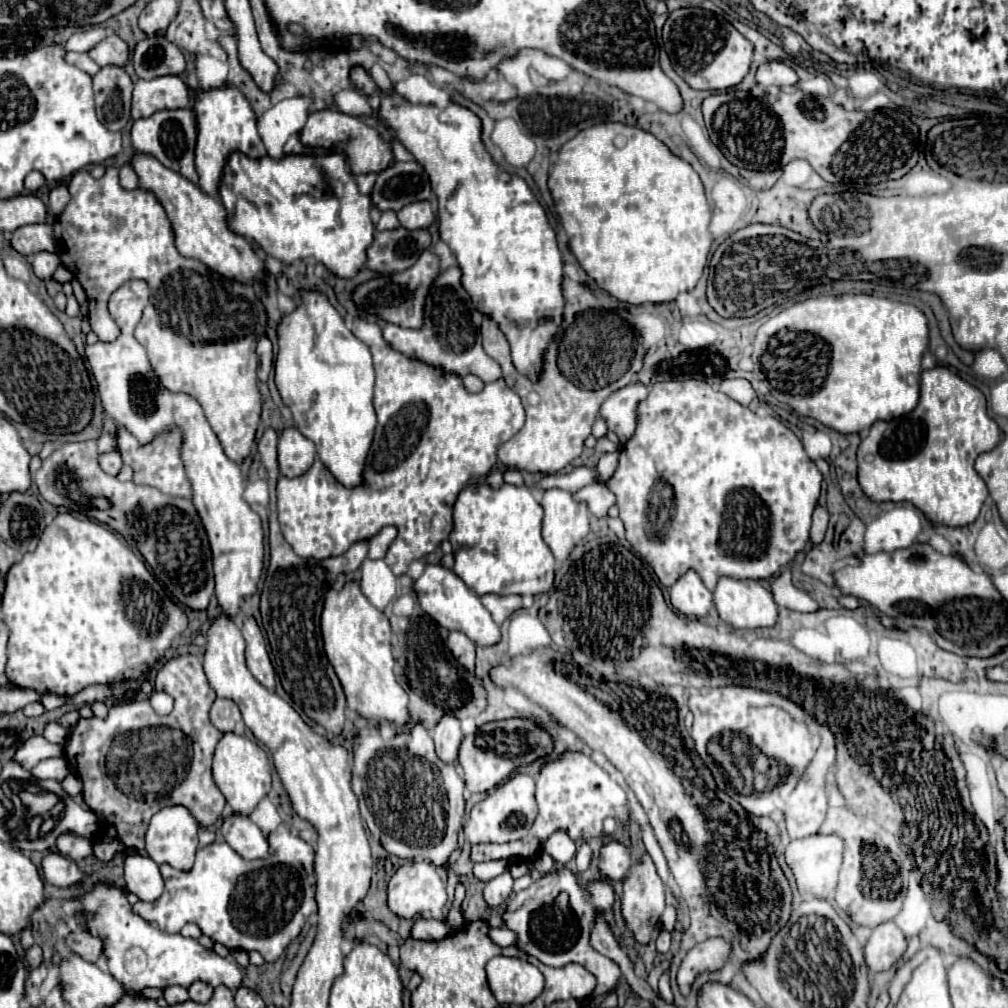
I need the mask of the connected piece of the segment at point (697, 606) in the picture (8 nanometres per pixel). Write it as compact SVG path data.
M694 571L682 575L670 587L670 601L680 613L688 617L706 617L714 607L712 593L704 587L702 579Z

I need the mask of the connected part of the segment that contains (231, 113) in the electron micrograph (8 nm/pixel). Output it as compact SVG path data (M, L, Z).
M212 87L202 89L202 93L192 95L196 101L192 103L194 113L198 115L198 147L196 147L196 167L200 175L200 189L208 195L216 195L220 187L220 179L226 167L228 157L238 151L252 159L264 157L266 149L260 143L260 135L256 129L256 113L252 111L246 97L236 87Z

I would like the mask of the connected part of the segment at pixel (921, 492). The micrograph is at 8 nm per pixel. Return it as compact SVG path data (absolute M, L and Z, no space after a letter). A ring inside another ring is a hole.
M934 367L920 375L920 399L908 413L892 421L878 421L870 427L870 435L858 447L858 483L864 495L872 501L908 501L918 507L932 525L964 527L976 521L984 499L988 497L986 483L974 471L974 461L980 453L992 451L998 445L1000 429L986 413L986 397L982 391L962 381L946 367Z

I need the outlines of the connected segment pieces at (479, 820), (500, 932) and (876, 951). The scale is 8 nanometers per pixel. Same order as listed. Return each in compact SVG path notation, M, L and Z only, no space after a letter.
M516 773L508 781L504 781L502 787L496 791L488 793L484 801L472 807L470 811L470 821L464 829L466 837L470 839L472 845L476 843L508 843L508 841L518 841L526 837L528 829L532 827L536 819L538 807L534 799L534 779L530 775Z
M500 927L500 929L490 929L490 937L494 939L494 943L498 943L500 947L508 947L516 943L516 933L508 927Z
M892 921L882 923L872 931L872 937L866 943L864 949L866 965L872 971L888 971L902 959L906 947L908 947L908 939L900 931L900 927Z

